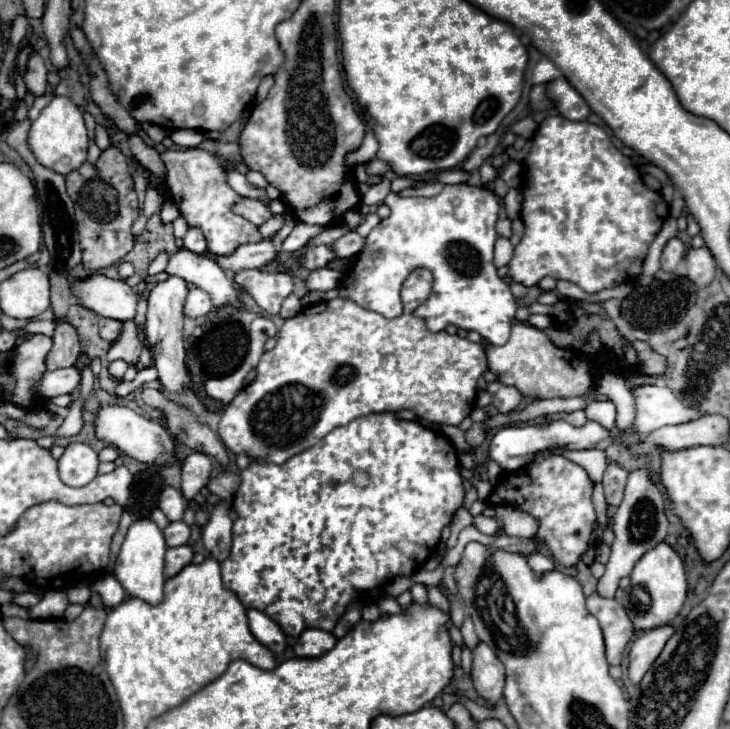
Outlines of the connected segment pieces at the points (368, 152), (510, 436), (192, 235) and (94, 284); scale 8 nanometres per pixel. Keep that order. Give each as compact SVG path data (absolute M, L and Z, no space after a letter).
M367 131L361 147L357 151L353 151L351 155L347 155L347 163L353 163L353 165L359 165L359 163L367 163L371 159L377 157L377 149L379 149L379 143L377 143L377 137L373 131Z
M553 421L543 427L535 425L513 425L513 427L503 427L499 429L489 447L489 457L505 471L517 471L519 467L527 465L537 453L547 451L547 449L557 449L557 447L567 447L567 449L607 449L617 441L617 431L609 431L603 425L595 421L587 421L583 427L571 427L565 421Z
M189 227L187 235L183 237L183 247L195 253L205 253L207 251L207 239L199 227Z
M95 273L91 277L71 281L71 287L73 297L101 317L111 317L117 321L135 317L137 295L121 279L109 279L101 273Z

